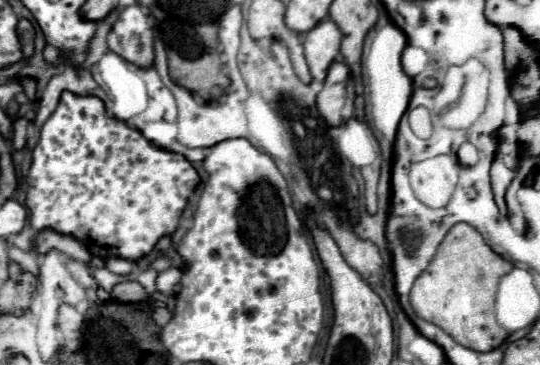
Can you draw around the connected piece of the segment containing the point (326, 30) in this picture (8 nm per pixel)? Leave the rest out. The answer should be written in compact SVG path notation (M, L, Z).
M329 18L305 34L305 58L313 80L323 82L327 78L327 70L339 54L341 38L339 28L335 28L335 22Z

